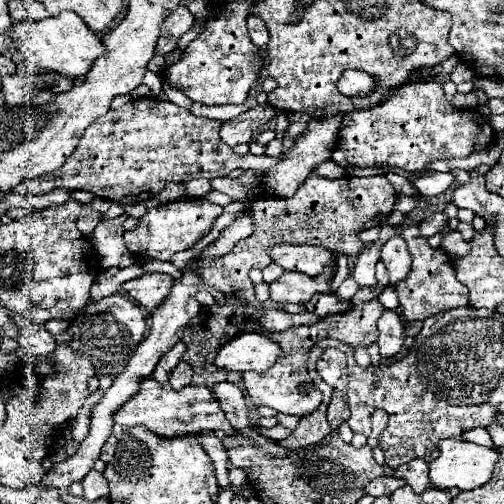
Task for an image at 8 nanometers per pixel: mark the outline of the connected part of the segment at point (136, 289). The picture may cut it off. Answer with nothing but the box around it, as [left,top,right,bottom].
[122,273,174,313]

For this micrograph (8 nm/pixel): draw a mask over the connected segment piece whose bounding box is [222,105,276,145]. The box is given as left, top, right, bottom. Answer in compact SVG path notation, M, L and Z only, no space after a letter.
M256 105L254 109L242 113L238 119L224 121L222 123L222 139L228 145L250 143L252 135L258 133L260 125L268 123L274 115L276 115L276 111L272 109L272 105Z

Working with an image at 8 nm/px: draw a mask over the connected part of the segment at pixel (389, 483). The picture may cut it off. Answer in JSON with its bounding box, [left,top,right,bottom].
[364,475,406,497]

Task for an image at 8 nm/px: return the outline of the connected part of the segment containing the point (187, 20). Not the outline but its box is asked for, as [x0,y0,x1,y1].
[156,5,194,55]

